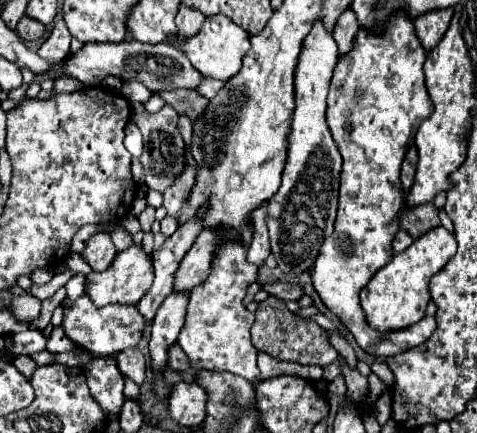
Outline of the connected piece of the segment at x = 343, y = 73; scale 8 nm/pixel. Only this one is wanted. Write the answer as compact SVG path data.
M392 17L392 21L388 21L388 29L384 29L384 37L368 37L368 33L358 33L352 53L348 53L348 57L340 57L334 69L330 95L328 95L328 111L326 111L328 127L342 155L340 197L338 197L338 217L334 223L334 233L326 237L310 269L312 285L318 297L322 299L322 303L354 335L356 343L366 353L376 357L390 357L396 353L404 353L424 343L436 329L436 319L424 317L424 321L418 321L416 325L412 325L412 329L404 329L404 333L388 333L388 339L384 339L382 333L368 329L368 323L364 321L364 311L360 309L360 297L358 297L364 285L368 285L368 281L374 277L374 273L382 269L394 257L392 239L400 229L400 223L396 217L400 215L400 209L404 205L400 165L402 165L404 153L408 151L408 145L414 143L416 129L432 113L432 101L428 97L428 91L424 85L424 73L422 73L426 51L420 45L418 37L414 35L416 35L414 25L412 21L408 21L408 17Z

